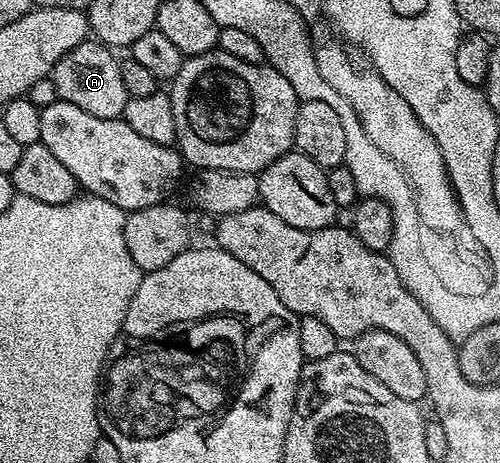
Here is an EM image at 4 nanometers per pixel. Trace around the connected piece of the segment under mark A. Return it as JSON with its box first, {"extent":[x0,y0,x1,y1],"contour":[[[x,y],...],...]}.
{"extent":[51,38,129,120],"contour":[[[92,38],[82,41],[74,46],[74,50],[58,58],[58,62],[52,67],[51,79],[57,88],[59,99],[78,106],[78,110],[86,110],[86,114],[94,114],[94,118],[119,120],[123,117],[129,97],[126,85],[122,82],[120,60],[107,44],[101,44]]]}

